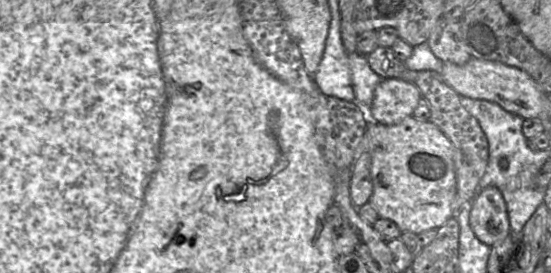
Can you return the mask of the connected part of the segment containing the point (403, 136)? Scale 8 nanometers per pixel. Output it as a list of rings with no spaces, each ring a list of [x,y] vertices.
[[[408,116],[396,125],[378,122],[367,125],[371,153],[373,193],[369,203],[380,218],[393,221],[402,232],[416,235],[438,229],[453,217],[452,203],[456,195],[454,148],[448,137],[430,120]]]

